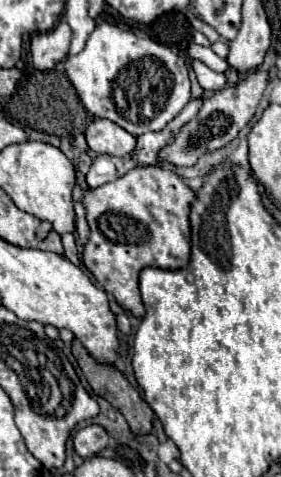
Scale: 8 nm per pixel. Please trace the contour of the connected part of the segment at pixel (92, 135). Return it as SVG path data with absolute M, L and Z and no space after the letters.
M95 119L87 127L85 137L87 137L89 149L93 149L95 153L107 153L107 155L117 155L117 157L125 157L137 145L131 133L127 133L125 129L121 129L109 119Z

